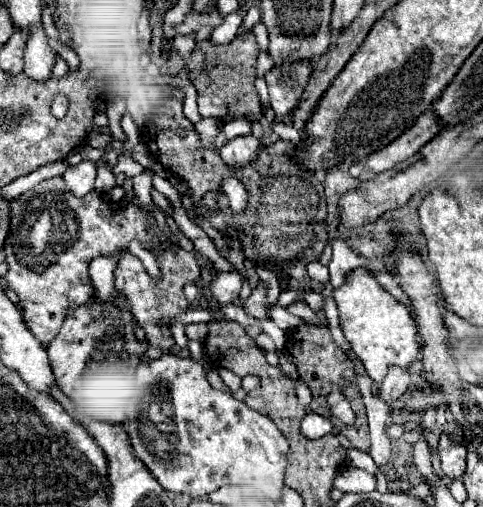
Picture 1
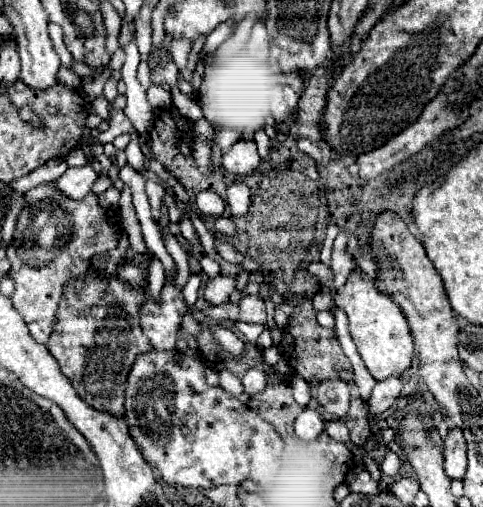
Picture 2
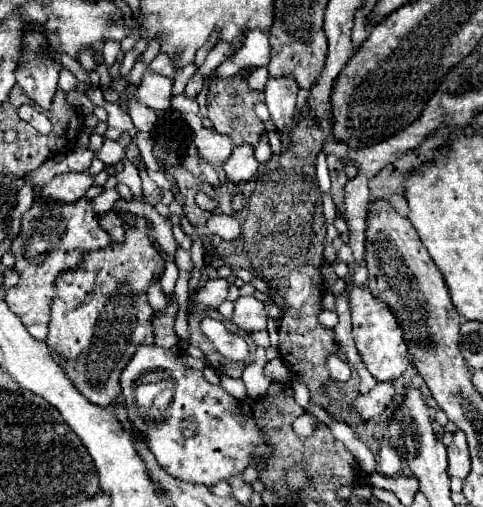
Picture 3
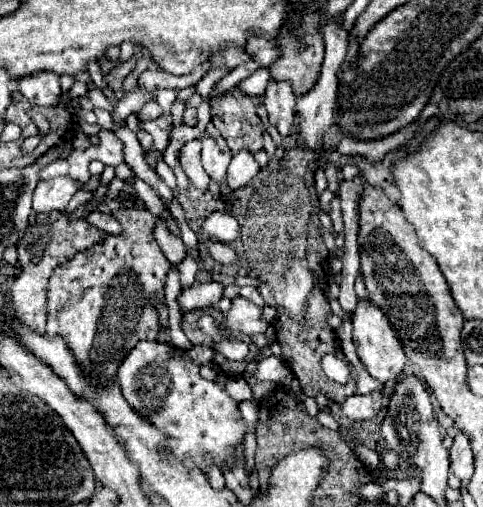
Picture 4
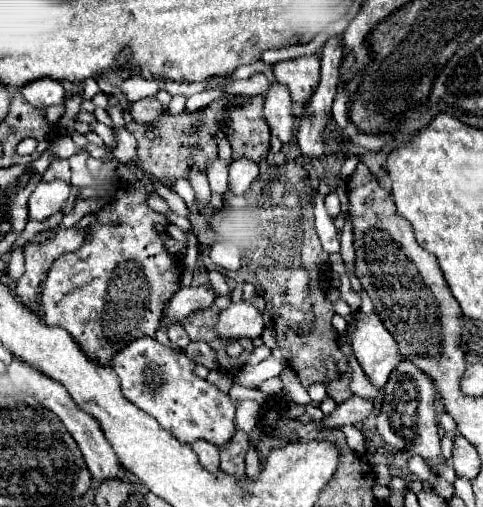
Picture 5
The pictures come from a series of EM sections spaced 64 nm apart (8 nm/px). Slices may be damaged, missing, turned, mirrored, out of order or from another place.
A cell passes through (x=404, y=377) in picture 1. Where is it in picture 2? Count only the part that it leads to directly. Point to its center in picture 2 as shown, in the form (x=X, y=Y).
(x=386, y=393)

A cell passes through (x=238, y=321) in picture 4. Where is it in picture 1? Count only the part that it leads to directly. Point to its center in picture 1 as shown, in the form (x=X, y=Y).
(x=257, y=306)

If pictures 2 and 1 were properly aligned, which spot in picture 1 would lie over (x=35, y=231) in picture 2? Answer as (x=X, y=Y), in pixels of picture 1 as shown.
(x=35, y=231)

